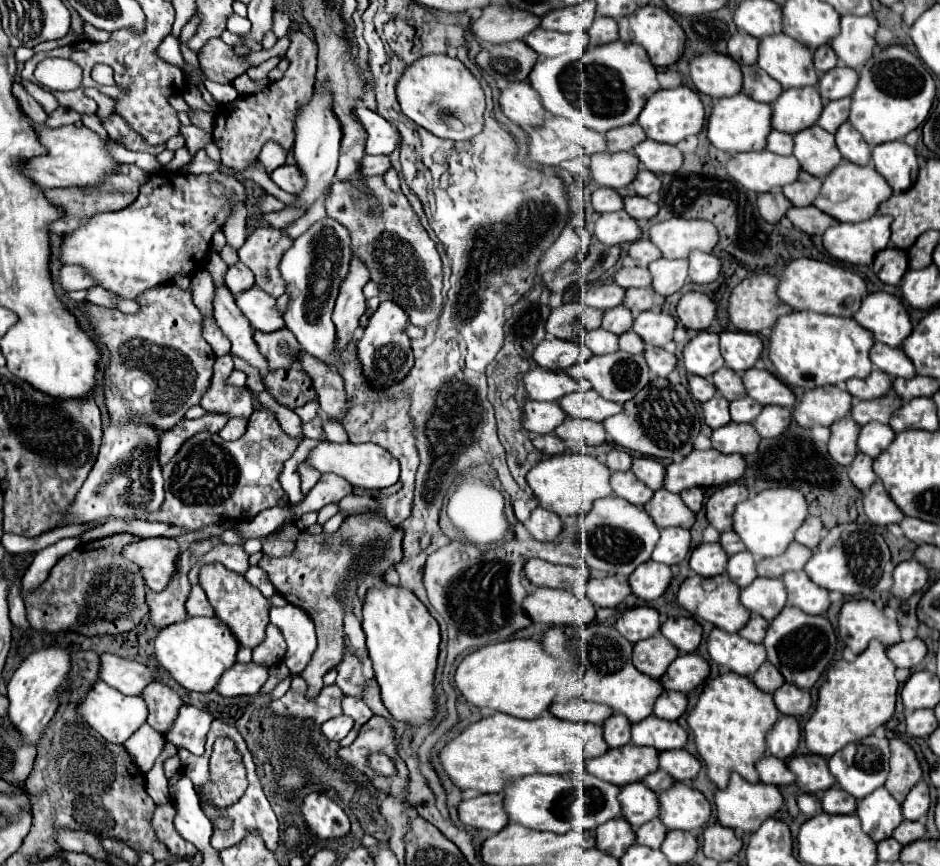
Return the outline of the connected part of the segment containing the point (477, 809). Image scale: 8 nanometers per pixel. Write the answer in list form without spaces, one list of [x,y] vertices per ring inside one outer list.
[[[483,794],[461,802],[459,818],[465,826],[489,830],[497,834],[509,824],[509,814],[503,808],[501,794]]]

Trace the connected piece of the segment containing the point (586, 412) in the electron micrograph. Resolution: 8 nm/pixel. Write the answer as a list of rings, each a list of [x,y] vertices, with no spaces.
[[[595,390],[563,396],[559,400],[559,404],[567,416],[587,418],[587,420],[595,420],[595,422],[603,422],[605,418],[621,412],[621,404],[601,398]]]

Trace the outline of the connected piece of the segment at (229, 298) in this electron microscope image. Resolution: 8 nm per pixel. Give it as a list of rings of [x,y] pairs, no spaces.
[[[217,288],[213,298],[213,316],[219,324],[219,328],[225,332],[225,336],[231,340],[231,352],[245,360],[249,366],[261,370],[261,374],[269,372],[267,358],[257,350],[257,344],[253,340],[253,330],[249,320],[241,314],[241,310],[235,304],[233,294],[229,288]]]

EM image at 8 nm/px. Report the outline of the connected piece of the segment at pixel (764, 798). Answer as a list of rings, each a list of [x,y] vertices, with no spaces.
[[[733,774],[729,780],[729,786],[725,790],[715,792],[715,806],[719,814],[719,824],[733,830],[755,832],[763,824],[763,820],[773,816],[783,806],[783,796],[779,788],[773,784],[751,784],[739,774]]]

